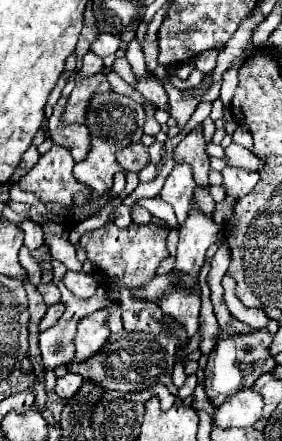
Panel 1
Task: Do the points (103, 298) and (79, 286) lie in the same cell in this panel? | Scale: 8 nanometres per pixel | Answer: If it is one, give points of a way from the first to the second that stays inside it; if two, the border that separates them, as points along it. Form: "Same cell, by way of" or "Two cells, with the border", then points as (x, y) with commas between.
Two cells, with the border (63, 280), (66, 288), (76, 298), (81, 299), (92, 297), (99, 285)

